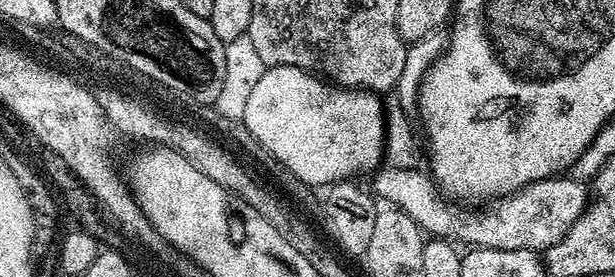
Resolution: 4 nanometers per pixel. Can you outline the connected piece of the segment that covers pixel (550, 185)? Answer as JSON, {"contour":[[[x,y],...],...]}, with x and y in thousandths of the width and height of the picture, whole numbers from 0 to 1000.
{"contour":[[[628,603],[616,614],[607,635],[607,646],[607,700],[616,722],[629,718],[626,726],[629,736],[663,769],[663,783],[670,783],[670,798],[676,798],[694,852],[730,856],[738,870],[746,863],[748,874],[759,877],[756,888],[764,899],[792,892],[793,899],[859,899],[876,913],[886,910],[889,892],[904,884],[920,852],[924,827],[930,827],[933,801],[950,773],[956,744],[954,664],[932,639],[902,639],[880,646],[875,661],[862,661],[857,675],[847,675],[844,690],[834,690],[829,704],[816,708],[802,740],[792,744],[797,747],[792,762],[777,765],[756,762],[751,751],[756,744],[738,726],[728,726],[727,708],[712,686],[704,643],[686,610],[657,617]]]}

